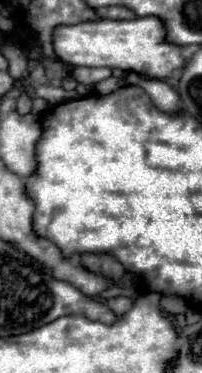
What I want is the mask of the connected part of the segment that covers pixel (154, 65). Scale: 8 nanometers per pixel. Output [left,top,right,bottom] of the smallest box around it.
[54,16,186,80]

